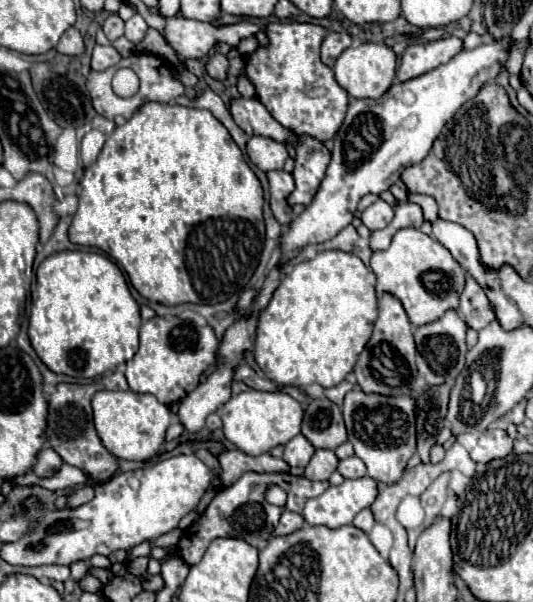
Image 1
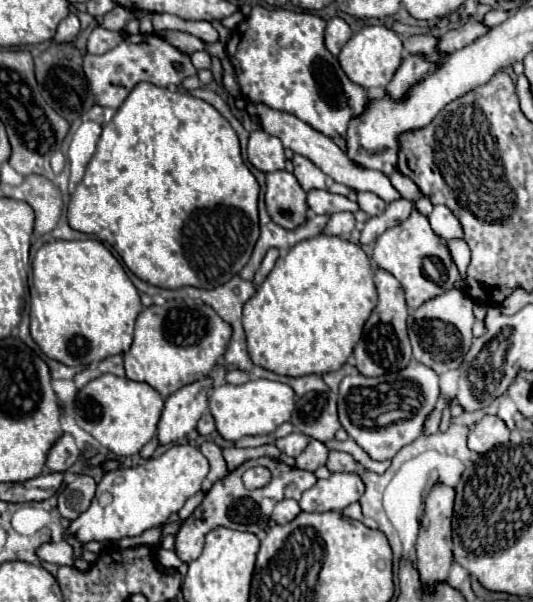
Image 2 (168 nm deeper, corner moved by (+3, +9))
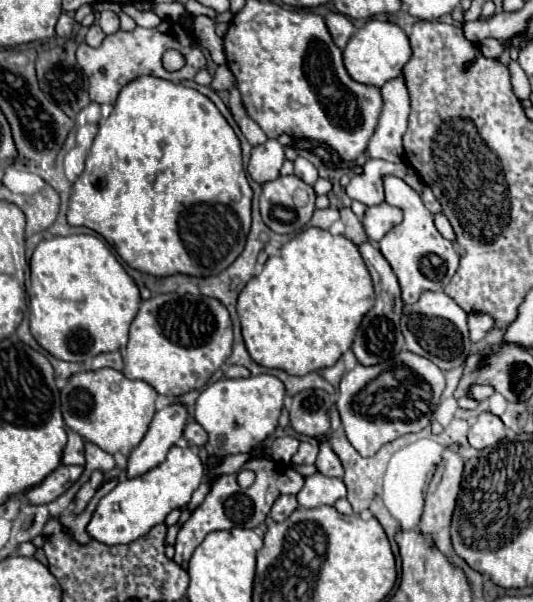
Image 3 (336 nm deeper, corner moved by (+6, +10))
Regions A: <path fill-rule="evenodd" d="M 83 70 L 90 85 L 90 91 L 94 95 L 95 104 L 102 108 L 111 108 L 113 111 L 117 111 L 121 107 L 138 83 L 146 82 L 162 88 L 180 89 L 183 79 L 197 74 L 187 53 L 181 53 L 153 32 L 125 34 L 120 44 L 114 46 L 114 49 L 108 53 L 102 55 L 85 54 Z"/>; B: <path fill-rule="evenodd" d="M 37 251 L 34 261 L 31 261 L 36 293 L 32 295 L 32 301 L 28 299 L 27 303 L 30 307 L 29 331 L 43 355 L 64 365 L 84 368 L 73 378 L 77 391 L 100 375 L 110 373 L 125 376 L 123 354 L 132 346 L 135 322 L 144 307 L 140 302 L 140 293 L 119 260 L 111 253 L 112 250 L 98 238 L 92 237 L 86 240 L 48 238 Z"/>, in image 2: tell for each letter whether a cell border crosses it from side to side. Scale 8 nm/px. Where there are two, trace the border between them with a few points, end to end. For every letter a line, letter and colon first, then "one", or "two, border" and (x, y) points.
A: one
B: two, border (122, 354), (115, 354), (100, 361), (95, 361), (84, 368)

